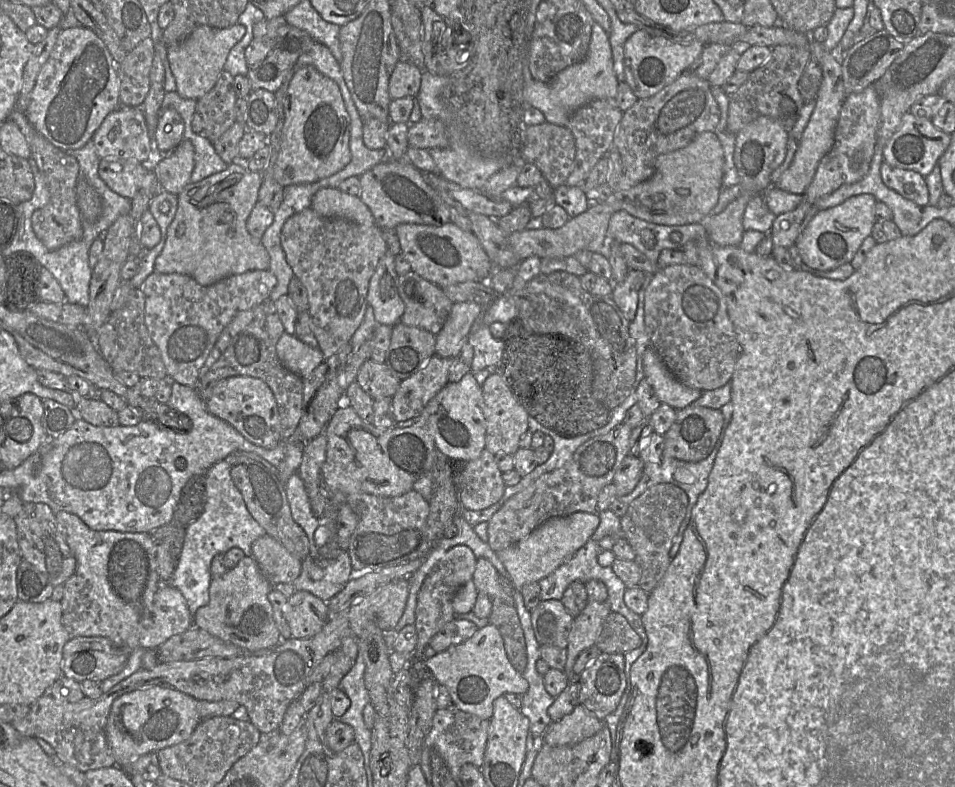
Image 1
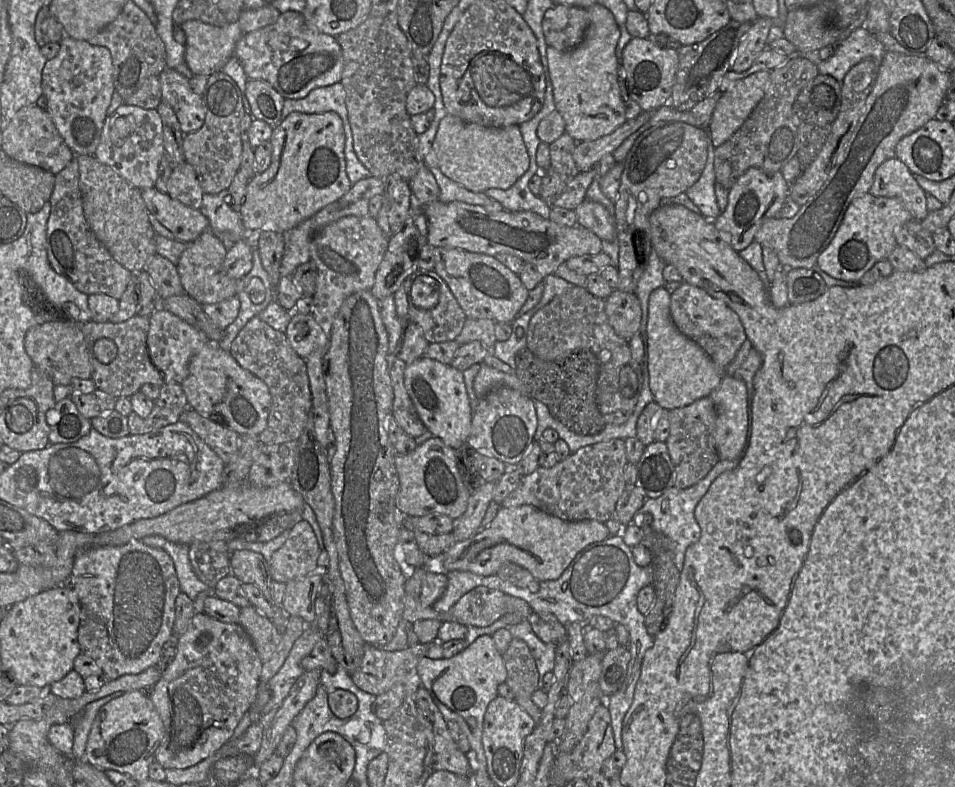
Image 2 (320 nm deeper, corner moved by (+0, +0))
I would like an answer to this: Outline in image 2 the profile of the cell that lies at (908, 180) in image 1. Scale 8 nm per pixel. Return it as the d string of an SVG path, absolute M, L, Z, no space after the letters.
M897 157L883 162L876 170L869 192L874 196L897 198L916 220L927 214L926 192L914 174Z

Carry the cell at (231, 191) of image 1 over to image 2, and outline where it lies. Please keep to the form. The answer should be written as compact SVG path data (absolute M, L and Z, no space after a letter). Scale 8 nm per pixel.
M291 112L273 126L270 143L270 166L249 179L239 211L248 234L265 229L285 234L325 206L337 202L352 186L346 174L343 122L336 112Z

